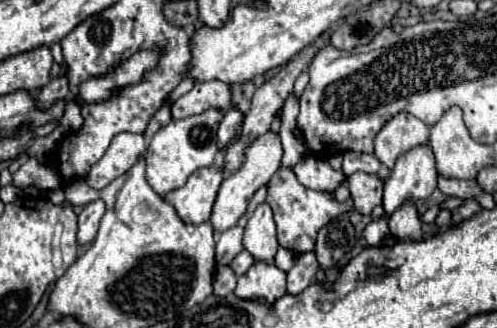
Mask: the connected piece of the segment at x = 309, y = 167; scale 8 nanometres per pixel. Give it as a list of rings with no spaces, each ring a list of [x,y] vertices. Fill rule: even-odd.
[[[308,156],[300,160],[294,166],[294,174],[306,188],[312,188],[312,190],[332,192],[346,184],[346,176],[340,170],[334,170],[328,164],[328,160],[322,160],[316,156]]]

